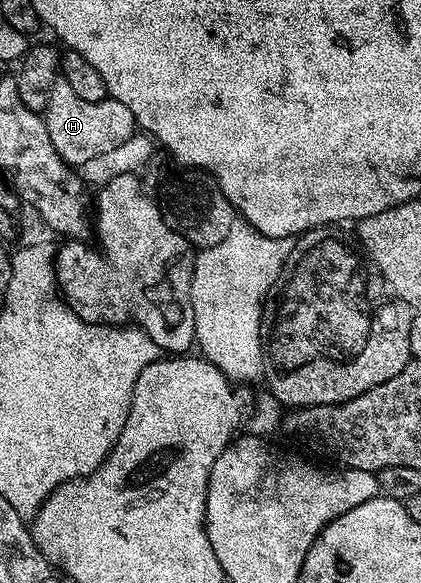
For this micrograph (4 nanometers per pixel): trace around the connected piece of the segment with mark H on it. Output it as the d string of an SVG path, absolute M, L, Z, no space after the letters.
M57 78L54 89L50 89L50 101L42 112L44 124L50 133L50 141L54 149L58 149L58 157L73 168L80 169L86 161L118 148L122 141L137 134L136 118L122 101L106 98L102 101L82 101L70 89L64 78Z

